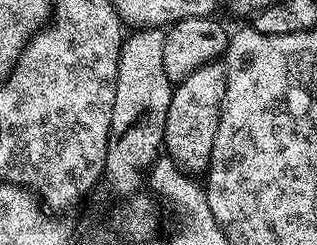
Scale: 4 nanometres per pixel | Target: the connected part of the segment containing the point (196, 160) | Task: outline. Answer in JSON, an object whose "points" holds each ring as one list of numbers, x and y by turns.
{"points":[[212,62,193,70,189,78,174,85,169,102,169,115,165,117,163,148,184,172,203,174,211,164,213,138,217,138,217,122,221,118,221,102,225,98,227,66]]}

